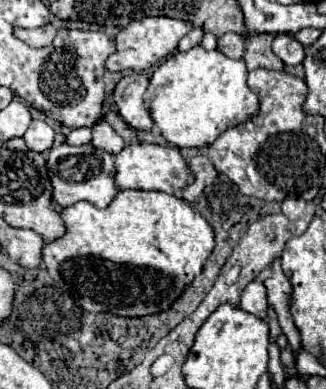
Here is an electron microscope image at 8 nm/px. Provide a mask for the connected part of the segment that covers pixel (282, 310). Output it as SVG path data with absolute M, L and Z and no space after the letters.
M275 259L273 265L273 275L265 281L265 287L267 287L267 297L269 297L269 305L275 309L277 313L277 319L279 319L279 325L291 345L291 351L295 353L295 359L301 351L301 337L299 337L299 331L293 323L293 317L291 317L291 283L289 279L283 275L281 271L281 261Z

